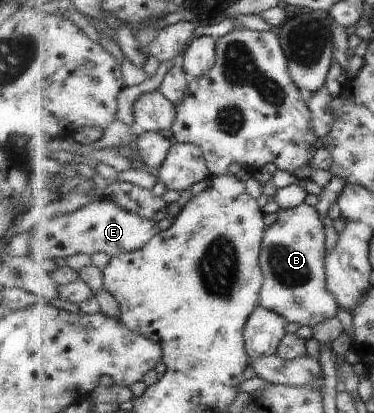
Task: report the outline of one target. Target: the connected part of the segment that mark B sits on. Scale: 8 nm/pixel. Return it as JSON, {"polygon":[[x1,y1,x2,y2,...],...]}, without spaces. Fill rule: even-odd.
{"polygon":[[303,203,294,209,280,210,276,221,266,228,261,247,260,263,265,275,265,283,261,289,260,304,266,309,283,315,289,322,313,327,321,321,336,318,339,303,327,282,326,231,318,211]]}

